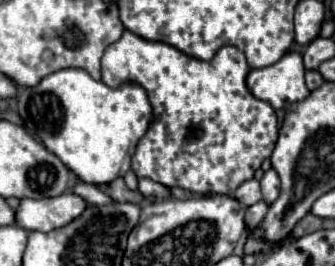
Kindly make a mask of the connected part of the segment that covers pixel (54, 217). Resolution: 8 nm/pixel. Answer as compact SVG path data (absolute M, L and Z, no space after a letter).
M61 194L59 198L41 200L23 198L17 208L17 226L31 232L51 232L59 226L67 226L71 218L79 218L83 206L89 204L79 194Z

